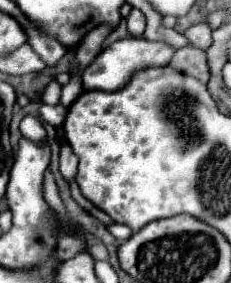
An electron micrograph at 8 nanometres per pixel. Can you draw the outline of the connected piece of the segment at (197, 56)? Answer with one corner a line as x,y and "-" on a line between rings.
186,45
186,49
178,49
170,61
170,65
182,73
194,75
202,83
208,83
208,63
206,63
206,51
196,49
194,45

